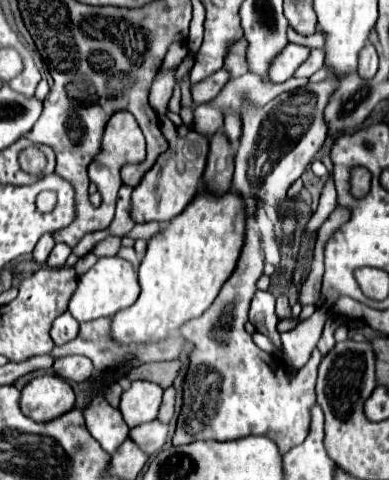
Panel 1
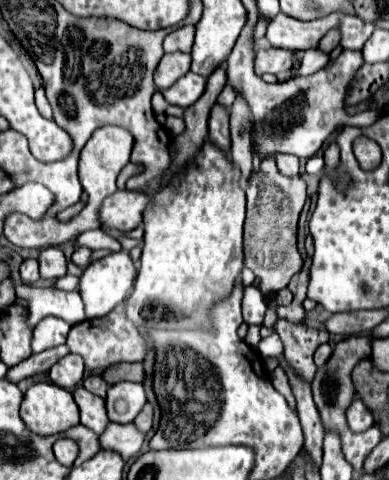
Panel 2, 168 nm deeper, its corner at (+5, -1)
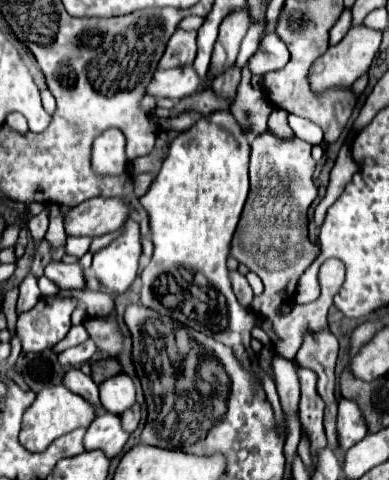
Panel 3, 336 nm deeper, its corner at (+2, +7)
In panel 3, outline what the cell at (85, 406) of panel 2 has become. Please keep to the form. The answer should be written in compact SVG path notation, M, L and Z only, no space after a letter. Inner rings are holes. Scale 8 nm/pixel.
M68 370L62 378L62 384L72 390L74 394L80 394L82 398L86 398L88 402L100 406L100 398L98 398L98 386L94 384L94 380L90 376L86 376L84 372L80 370Z

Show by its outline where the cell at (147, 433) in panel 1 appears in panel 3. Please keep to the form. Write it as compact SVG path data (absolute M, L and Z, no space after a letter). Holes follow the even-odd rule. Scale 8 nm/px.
M104 412L100 414L86 430L84 450L102 450L108 458L114 458L122 452L128 434L120 426L120 418L116 414Z

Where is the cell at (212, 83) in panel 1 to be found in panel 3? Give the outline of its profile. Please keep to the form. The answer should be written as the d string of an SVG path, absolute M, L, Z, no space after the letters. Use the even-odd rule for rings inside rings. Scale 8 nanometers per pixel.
M192 66L184 68L170 68L170 70L156 70L146 94L154 98L170 98L170 100L182 100L190 94L194 94L200 86L200 78L196 76Z

